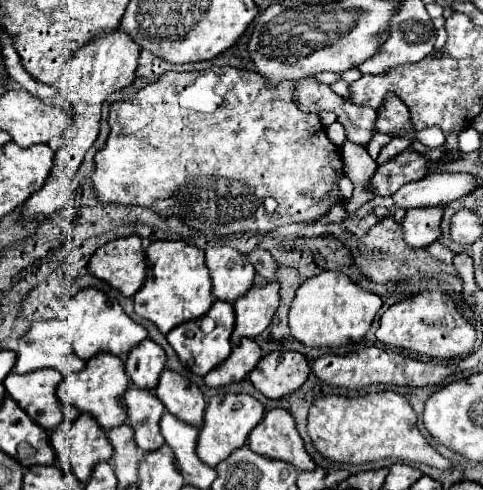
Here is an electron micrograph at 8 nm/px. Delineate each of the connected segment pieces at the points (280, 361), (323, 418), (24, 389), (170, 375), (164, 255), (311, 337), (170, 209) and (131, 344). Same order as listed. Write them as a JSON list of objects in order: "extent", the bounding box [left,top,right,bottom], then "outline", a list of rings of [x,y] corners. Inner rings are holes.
[{"extent":[249,352,309,400],"outline":[[[271,352],[261,358],[249,374],[255,390],[271,400],[279,400],[299,390],[309,378],[309,364],[299,352]]]},{"extent":[307,392,451,470],"outline":[[[379,392],[361,398],[319,396],[309,408],[307,432],[315,450],[339,464],[365,464],[383,458],[397,458],[403,462],[421,462],[439,470],[447,470],[451,462],[443,458],[417,430],[417,416],[405,396],[395,392]]]},{"extent":[5,370,63,432],"outline":[[[37,370],[31,376],[15,376],[15,378],[13,374],[9,374],[5,378],[5,388],[7,394],[41,428],[53,432],[63,422],[61,400],[57,398],[57,386],[61,378],[63,376],[57,374],[57,370]]]},{"extent":[155,370,205,428],"outline":[[[165,370],[155,388],[155,396],[163,402],[167,412],[177,416],[179,420],[197,428],[203,424],[205,414],[203,394],[195,384],[185,380],[181,374]]]},{"extent":[133,242,213,334],"outline":[[[153,242],[147,248],[147,278],[141,290],[133,296],[135,312],[151,320],[161,334],[169,334],[175,326],[187,320],[199,320],[213,304],[211,276],[205,266],[203,250],[185,242]]]},{"extent":[289,272,381,348],"outline":[[[325,272],[305,280],[299,286],[289,310],[291,338],[309,348],[341,348],[363,342],[377,312],[381,310],[381,298],[373,292],[365,292],[353,284],[345,274]]]},{"extent":[93,68,343,234],"outline":[[[215,68],[215,74],[199,74],[199,72],[165,72],[159,76],[159,80],[147,84],[141,88],[131,100],[115,102],[111,104],[109,112],[109,138],[103,150],[95,154],[95,170],[93,170],[93,190],[95,200],[99,204],[127,204],[127,206],[145,206],[153,210],[159,216],[177,216],[187,226],[203,232],[203,234],[235,234],[235,232],[271,232],[279,226],[293,224],[293,222],[311,222],[323,214],[329,212],[329,206],[337,202],[335,192],[335,180],[337,174],[343,174],[343,160],[341,150],[327,138],[323,124],[319,122],[319,116],[311,112],[303,112],[295,100],[295,82],[283,82],[281,86],[265,86],[265,80],[259,78],[257,72],[251,70],[239,70],[239,68]],[[271,196],[277,200],[277,210],[273,214],[267,214],[263,208],[263,200]]]},{"extent":[67,288,147,362],"outline":[[[85,288],[69,300],[67,318],[75,324],[75,354],[85,362],[99,352],[125,356],[147,338],[147,330],[143,326],[133,322],[115,300],[95,288]]]}]

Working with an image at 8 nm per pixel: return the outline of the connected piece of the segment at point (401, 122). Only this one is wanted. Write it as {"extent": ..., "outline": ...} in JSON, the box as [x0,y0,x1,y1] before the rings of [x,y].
{"extent":[377,98,415,140],"outline":[[[385,98],[385,106],[381,108],[381,114],[377,116],[377,132],[389,134],[389,136],[407,136],[415,140],[415,126],[411,122],[411,114],[407,106],[399,98]]]}

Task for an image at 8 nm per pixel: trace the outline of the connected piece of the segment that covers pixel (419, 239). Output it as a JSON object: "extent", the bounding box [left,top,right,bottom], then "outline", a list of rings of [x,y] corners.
{"extent":[401,208,443,248],"outline":[[[429,208],[429,210],[409,210],[401,222],[403,240],[411,248],[425,248],[439,238],[439,224],[441,224],[443,208]]]}

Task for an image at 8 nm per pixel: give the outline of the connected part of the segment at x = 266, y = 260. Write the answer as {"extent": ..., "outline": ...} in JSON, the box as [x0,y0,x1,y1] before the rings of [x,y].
{"extent":[247,248,277,282],"outline":[[[255,248],[255,250],[247,256],[247,260],[255,266],[255,270],[257,270],[259,276],[263,276],[263,278],[269,280],[269,282],[275,280],[275,270],[277,270],[277,266],[275,266],[275,262],[273,262],[273,258],[271,258],[271,254],[269,254],[267,250]]]}

